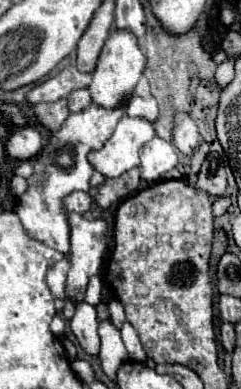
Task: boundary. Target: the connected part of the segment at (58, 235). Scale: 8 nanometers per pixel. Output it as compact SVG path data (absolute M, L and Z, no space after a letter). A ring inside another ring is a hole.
M90 104L86 110L70 114L62 128L50 138L50 144L42 150L42 154L34 158L34 174L26 178L28 190L18 196L16 202L16 214L30 238L58 252L70 252L70 224L64 208L64 198L74 190L90 190L90 176L94 174L94 168L90 168L88 154L102 148L102 144L112 136L114 124L118 124L122 114L124 108L106 110Z

